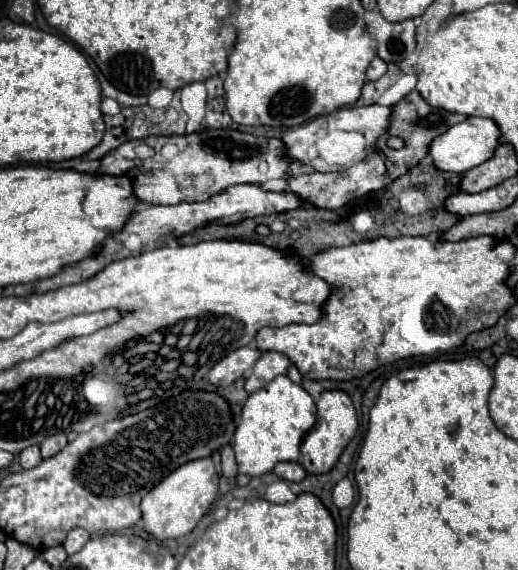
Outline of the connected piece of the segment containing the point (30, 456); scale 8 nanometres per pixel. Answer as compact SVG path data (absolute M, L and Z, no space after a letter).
M37 445L27 447L27 449L21 451L21 467L23 467L23 469L35 467L39 461L43 461L43 459L41 459L41 455L39 455L39 447L37 447Z

